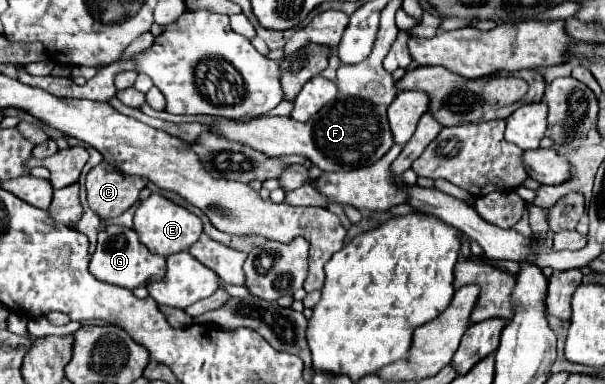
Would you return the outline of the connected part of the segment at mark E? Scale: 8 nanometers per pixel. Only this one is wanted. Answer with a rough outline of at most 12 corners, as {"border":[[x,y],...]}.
{"border":[[151,193],[133,229],[157,255],[187,251],[201,219]]}

